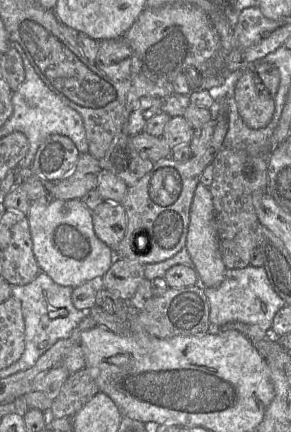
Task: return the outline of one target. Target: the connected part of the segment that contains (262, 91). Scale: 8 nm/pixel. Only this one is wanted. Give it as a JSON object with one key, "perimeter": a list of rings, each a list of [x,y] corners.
{"perimeter":[[[249,69],[236,82],[234,99],[239,116],[247,127],[260,129],[271,121],[275,109],[274,97]]]}

